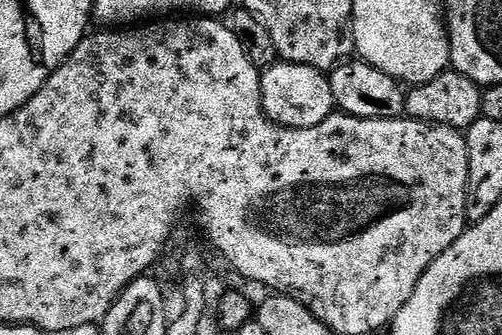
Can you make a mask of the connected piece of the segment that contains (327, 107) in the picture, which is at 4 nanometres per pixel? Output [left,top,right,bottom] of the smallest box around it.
[260,61,337,128]

